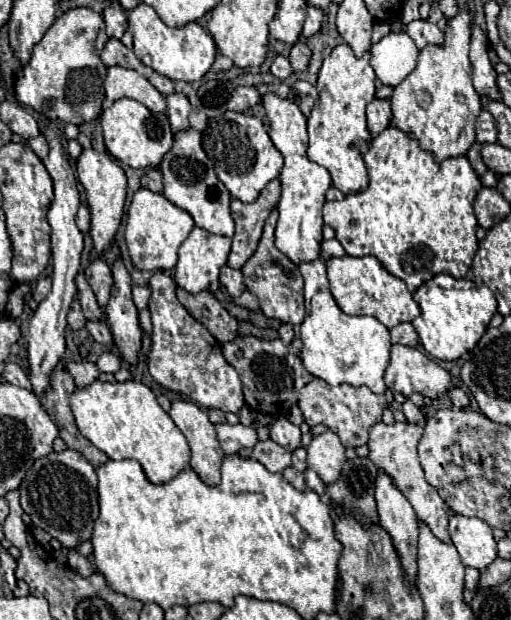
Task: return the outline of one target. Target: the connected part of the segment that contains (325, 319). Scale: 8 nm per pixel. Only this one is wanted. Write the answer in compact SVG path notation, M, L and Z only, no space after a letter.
M321 258L299 264L301 276L305 280L305 306L307 316L301 324L301 360L303 366L315 376L331 386L351 384L367 386L375 394L385 394L387 386L383 382L385 368L389 364L389 330L373 316L349 316L335 304L329 280L325 272L325 262Z

